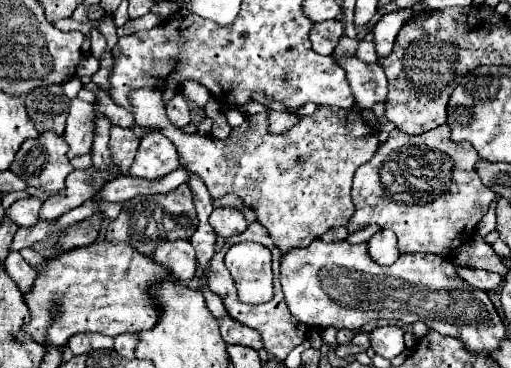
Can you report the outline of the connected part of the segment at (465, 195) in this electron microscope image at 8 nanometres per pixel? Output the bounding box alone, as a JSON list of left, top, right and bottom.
[347,124,495,256]

